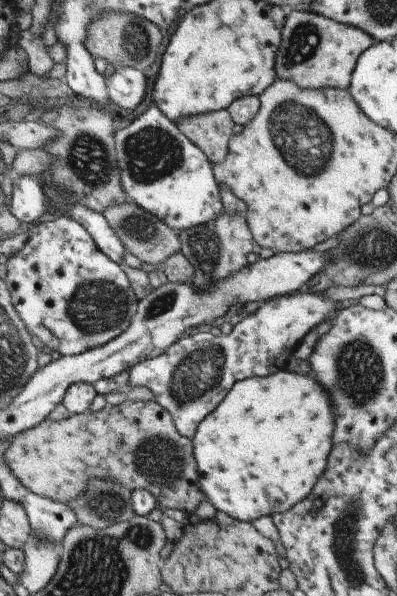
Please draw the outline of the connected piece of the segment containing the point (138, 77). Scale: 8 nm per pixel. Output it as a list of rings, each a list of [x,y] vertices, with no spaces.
[[[117,68],[107,79],[110,99],[117,106],[133,111],[143,103],[147,95],[147,77],[141,70]]]

